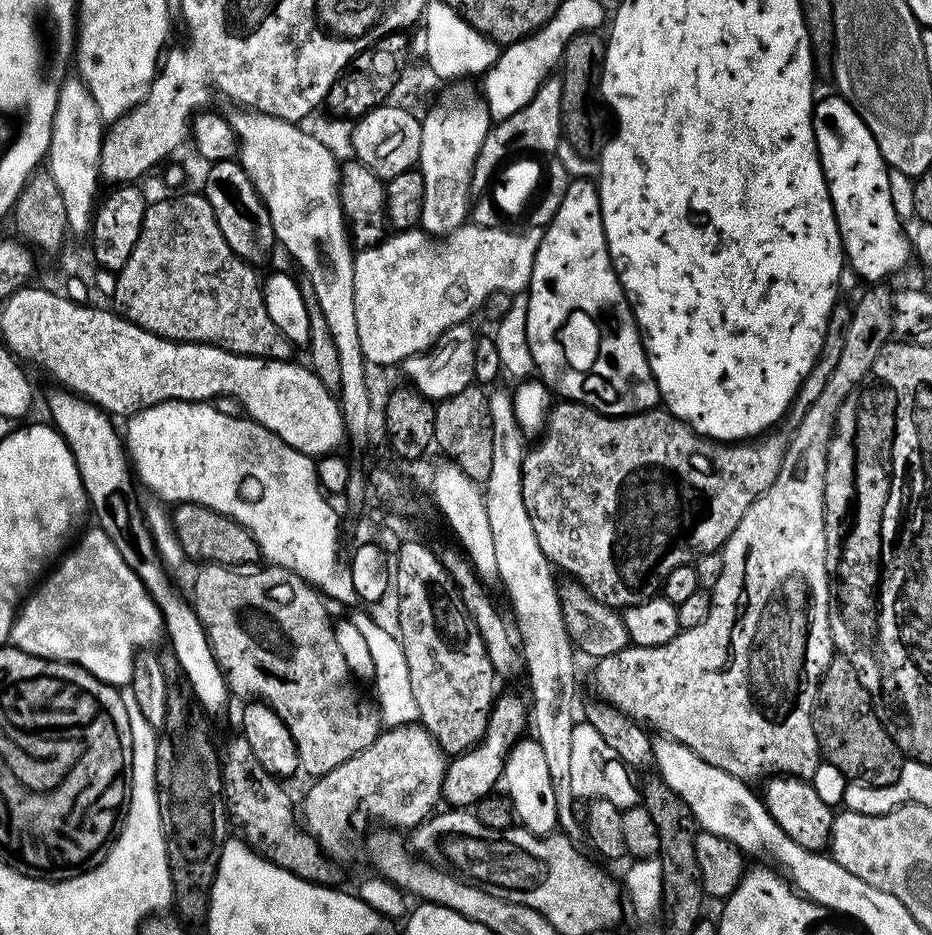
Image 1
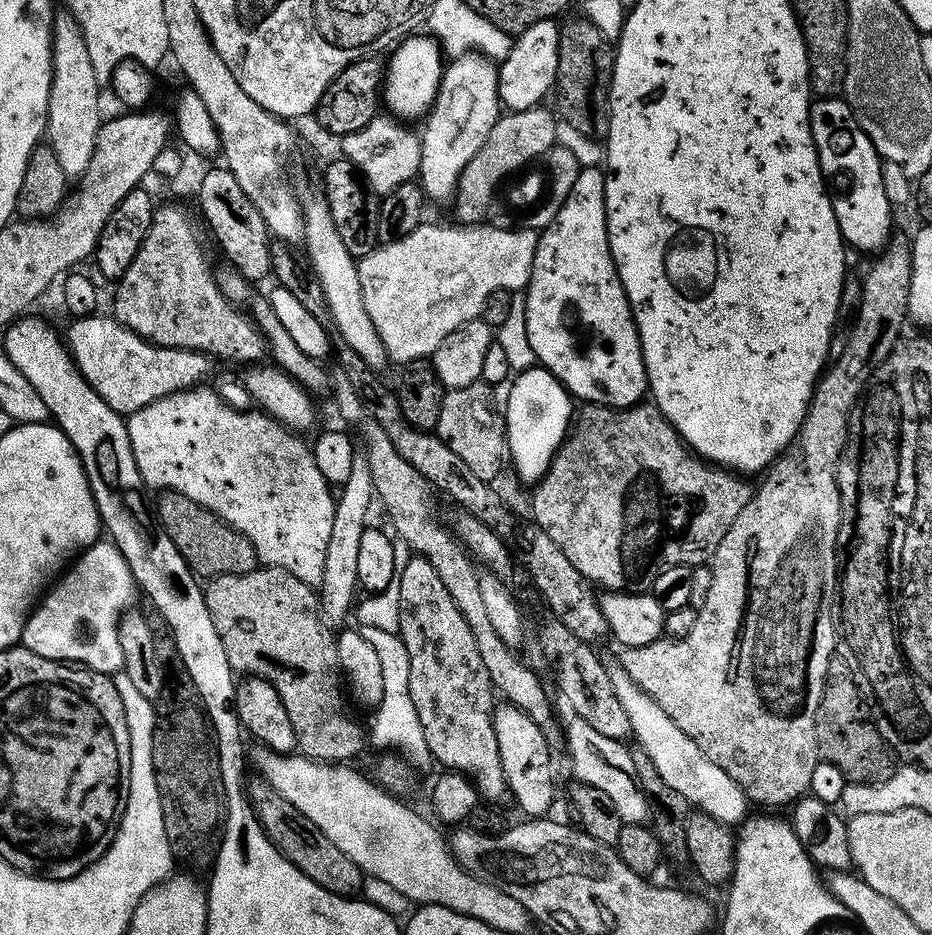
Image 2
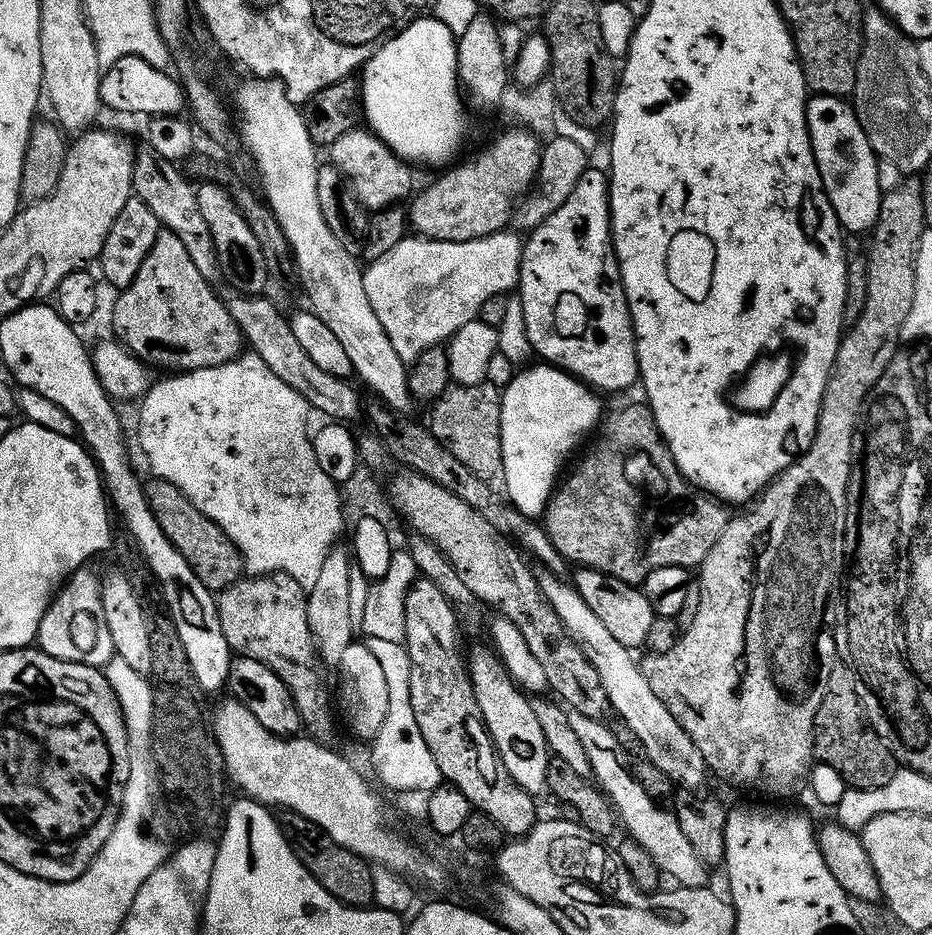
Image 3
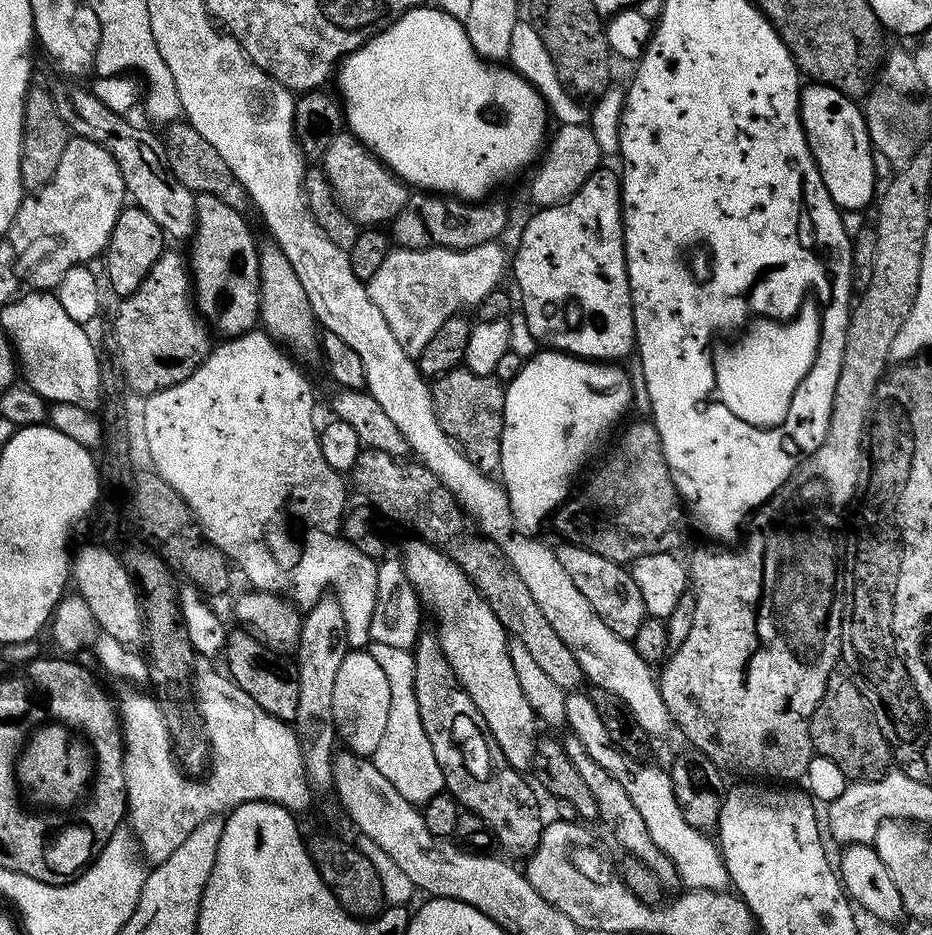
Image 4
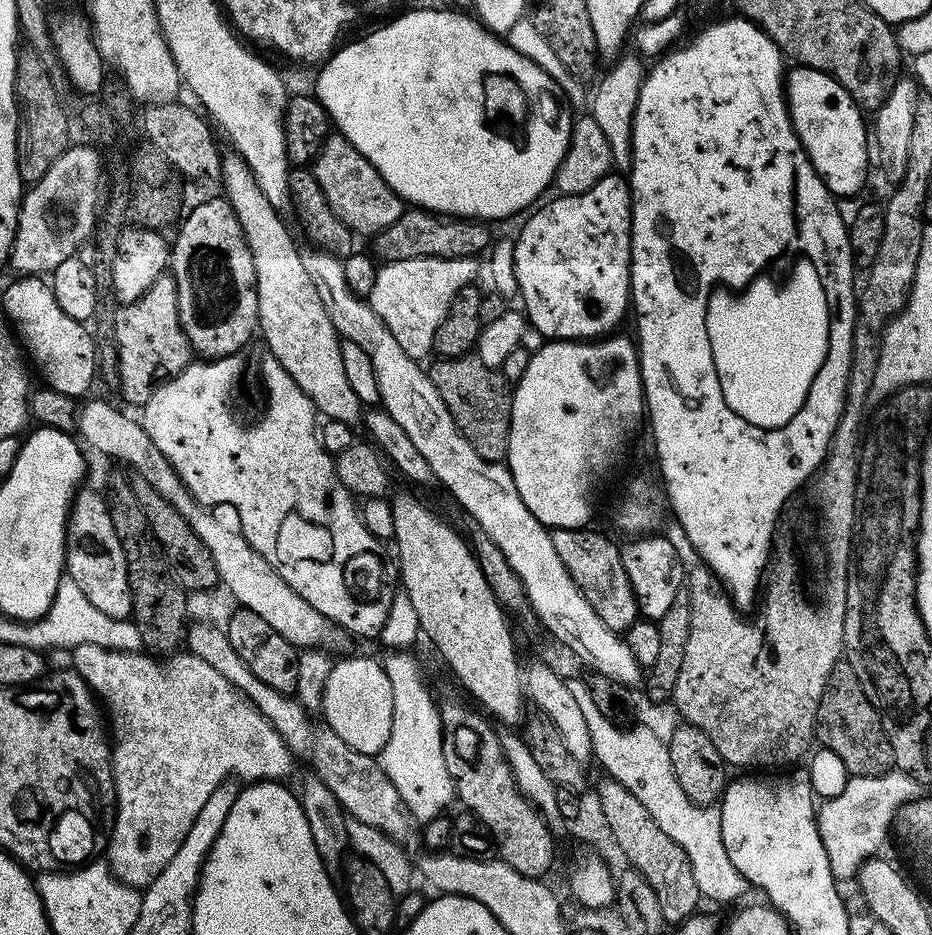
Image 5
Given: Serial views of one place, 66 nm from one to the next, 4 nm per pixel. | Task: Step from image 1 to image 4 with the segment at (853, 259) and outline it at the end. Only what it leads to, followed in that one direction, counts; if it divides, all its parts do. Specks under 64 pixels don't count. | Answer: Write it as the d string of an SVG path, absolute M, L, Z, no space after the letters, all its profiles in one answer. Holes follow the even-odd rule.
M812 82L807 86L809 88L805 87L800 93L800 121L804 127L812 156L822 174L822 182L837 208L845 213L856 212L859 208L866 207L868 203L871 205L878 192L878 181L874 174L874 158L872 157L874 149L872 140L868 137L868 127L864 121L861 105L852 96L843 96L837 88L831 88L819 82Z

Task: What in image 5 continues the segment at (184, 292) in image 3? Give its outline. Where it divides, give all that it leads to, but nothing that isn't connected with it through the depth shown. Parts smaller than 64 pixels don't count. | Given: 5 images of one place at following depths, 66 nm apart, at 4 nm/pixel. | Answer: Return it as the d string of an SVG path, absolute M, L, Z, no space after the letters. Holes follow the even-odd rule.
M171 274L160 276L138 302L119 305L115 333L121 374L119 395L136 406L143 406L154 390L182 374L186 365L193 363L194 353L178 318L178 290Z

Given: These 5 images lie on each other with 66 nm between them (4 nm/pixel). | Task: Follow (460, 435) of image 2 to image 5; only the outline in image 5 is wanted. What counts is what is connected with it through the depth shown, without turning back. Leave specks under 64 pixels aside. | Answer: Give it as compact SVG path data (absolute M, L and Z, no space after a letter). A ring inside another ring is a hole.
M475 354L433 359L428 377L434 382L442 402L450 410L460 432L474 446L483 460L503 461L508 454L512 421L513 385L503 371L486 366Z

